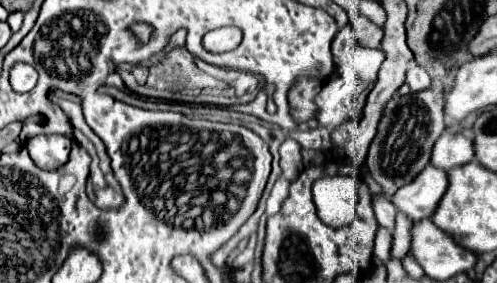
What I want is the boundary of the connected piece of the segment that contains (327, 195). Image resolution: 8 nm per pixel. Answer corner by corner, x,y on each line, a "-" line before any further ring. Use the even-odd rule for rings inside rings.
351,176
319,178
313,182
317,216
331,228
349,226
355,220
357,198
357,182

